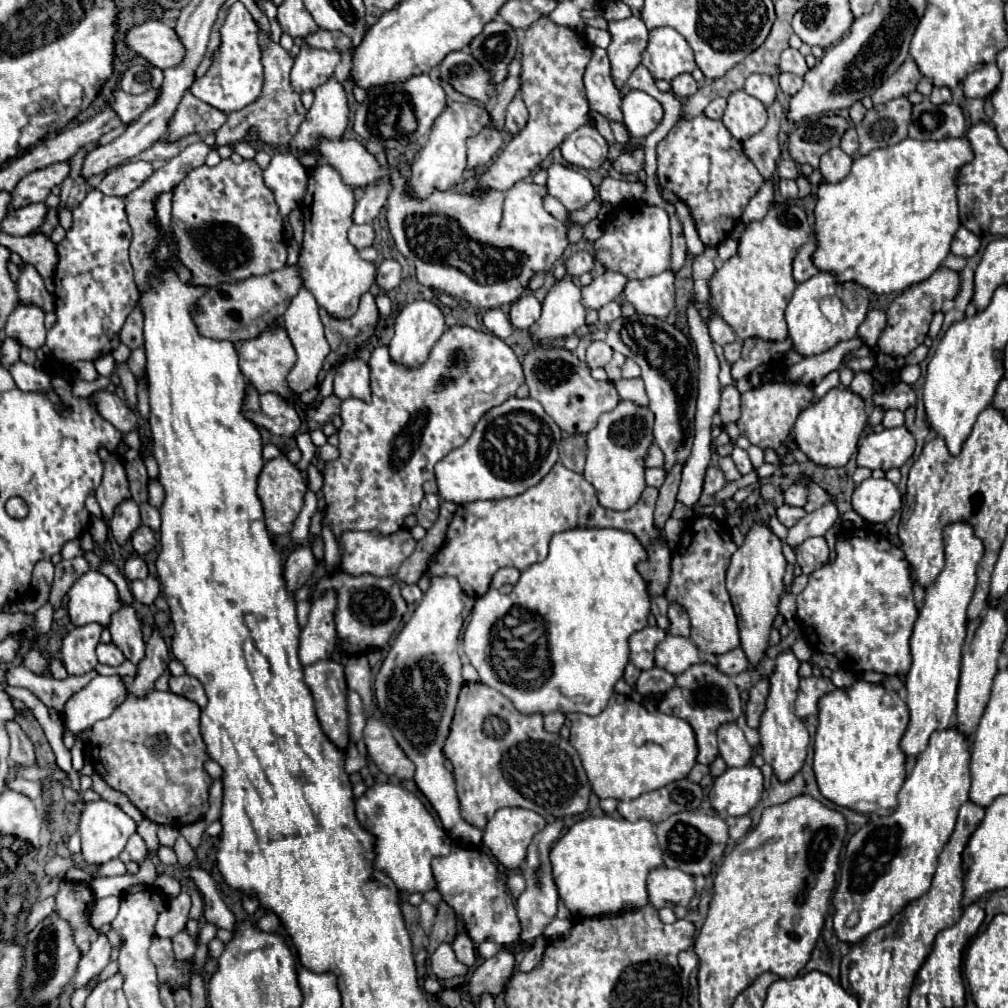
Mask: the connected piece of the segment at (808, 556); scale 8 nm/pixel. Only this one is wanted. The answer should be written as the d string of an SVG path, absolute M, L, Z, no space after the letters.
M810 537L796 549L796 563L804 571L804 575L810 575L812 571L820 569L828 561L830 549L824 537Z

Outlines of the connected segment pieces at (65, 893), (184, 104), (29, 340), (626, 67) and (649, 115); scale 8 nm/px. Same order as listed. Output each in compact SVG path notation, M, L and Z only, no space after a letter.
M62 881L60 889L56 893L56 911L62 919L68 919L68 923L74 929L74 937L76 937L76 945L80 947L80 951L88 951L90 943L100 935L111 930L109 924L100 928L100 931L94 931L88 923L88 915L92 909L92 891L88 883L70 883L70 881Z
M186 91L184 99L180 101L174 117L170 119L170 141L176 141L190 133L214 133L226 123L228 115L220 109L196 99L190 91Z
M18 305L6 323L6 335L30 349L40 349L46 341L44 311L38 305Z
M628 17L622 21L608 21L608 31L612 43L606 51L612 63L614 83L620 89L642 61L648 47L648 29L640 17Z
M630 91L622 99L622 113L630 137L646 137L660 125L664 117L662 105L644 91Z

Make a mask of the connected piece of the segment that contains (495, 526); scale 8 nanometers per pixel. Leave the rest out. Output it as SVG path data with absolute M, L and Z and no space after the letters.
M558 461L538 485L530 487L522 495L500 501L474 501L460 505L448 525L446 541L436 555L436 563L432 565L432 575L458 577L466 595L478 599L490 589L490 579L498 569L516 567L526 571L532 563L544 561L552 535L566 531L568 527L616 527L634 533L644 547L650 547L652 539L662 535L656 533L654 525L656 499L658 489L646 487L634 507L626 511L606 509L598 503L596 491L584 479L584 475L566 469Z

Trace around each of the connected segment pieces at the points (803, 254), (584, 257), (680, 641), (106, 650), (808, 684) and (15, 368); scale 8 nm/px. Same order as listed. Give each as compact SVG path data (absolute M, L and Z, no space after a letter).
M812 235L812 239L798 251L798 255L794 259L794 279L796 279L796 283L802 283L804 279L810 279L812 275L818 273L818 267L812 261L816 247L818 247L816 235Z
M578 251L578 253L570 255L564 263L566 263L568 275L572 275L572 277L580 277L582 273L594 269L594 255L588 253L588 251Z
M666 633L664 641L660 641L656 647L656 667L664 667L672 675L680 675L680 671L686 671L696 663L700 663L700 651L682 635Z
M100 643L98 647L96 647L96 655L98 655L98 661L100 663L104 663L104 665L110 665L110 667L118 667L120 663L124 663L124 655L122 655L122 651L116 647L116 645L104 645L104 643Z
M816 677L800 681L800 691L796 699L796 717L806 719L808 715L818 715L818 701L824 693L818 689L816 683L818 683Z
M16 361L10 365L10 375L16 381L16 387L22 391L48 391L48 397L52 397L52 389L48 387L48 373L42 369L36 369L34 365L28 365L24 361Z

